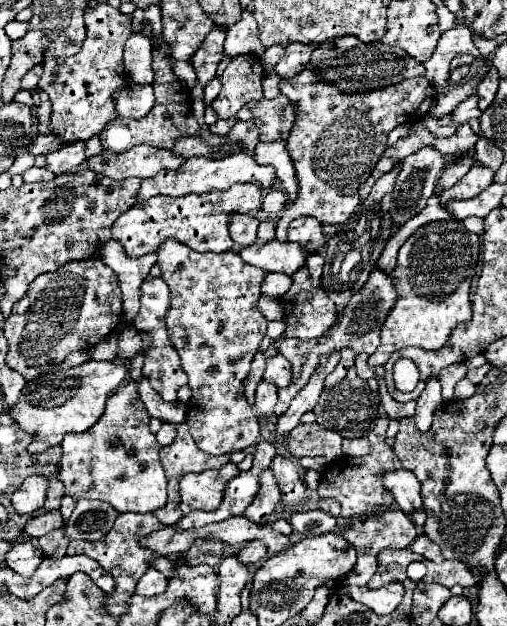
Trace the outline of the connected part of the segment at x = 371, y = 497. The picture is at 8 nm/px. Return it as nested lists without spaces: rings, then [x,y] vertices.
[[[382,416],[376,426],[370,430],[368,434],[368,442],[370,442],[370,454],[362,456],[362,458],[348,458],[342,456],[336,462],[332,462],[330,470],[322,474],[320,478],[320,486],[318,486],[318,496],[320,498],[334,498],[340,502],[342,506],[342,518],[350,520],[350,518],[366,518],[372,512],[382,512],[388,510],[390,506],[394,506],[394,498],[392,494],[388,494],[388,490],[382,488],[382,478],[384,472],[388,470],[396,470],[400,468],[400,460],[396,458],[396,454],[392,454],[392,448],[386,444],[386,430],[388,430],[388,416]]]

